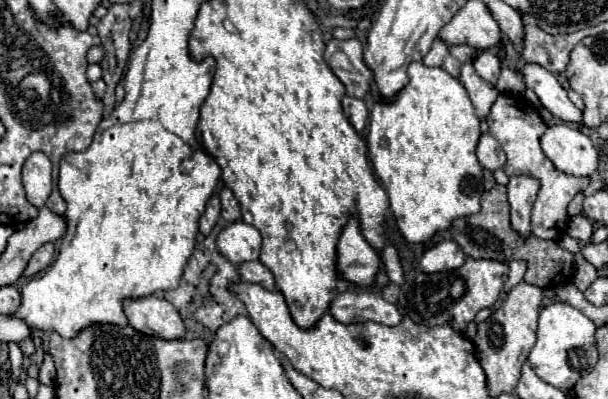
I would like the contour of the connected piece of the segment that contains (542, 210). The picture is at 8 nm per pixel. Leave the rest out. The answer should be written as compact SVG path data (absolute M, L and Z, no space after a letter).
M499 94L495 104L491 106L491 112L487 114L487 124L489 124L489 132L499 140L499 144L503 146L503 150L507 154L505 174L507 176L525 174L525 176L533 176L533 178L539 180L537 200L533 204L531 232L539 238L557 240L567 230L567 222L569 222L567 204L573 200L573 196L577 192L581 192L583 188L589 186L589 178L559 172L551 164L551 160L543 154L543 150L539 146L539 138L541 138L541 134L545 132L547 126L541 120L541 116L537 114L537 110L527 104L527 100L513 98L509 94Z

